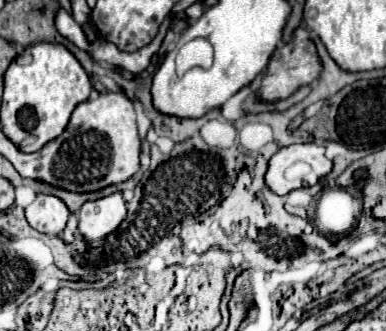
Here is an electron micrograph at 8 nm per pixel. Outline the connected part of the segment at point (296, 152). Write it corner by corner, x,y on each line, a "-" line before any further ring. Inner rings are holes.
315,142
291,144
271,158
265,182
275,194
287,194
295,188
315,186
331,170
333,162
325,156
323,146

